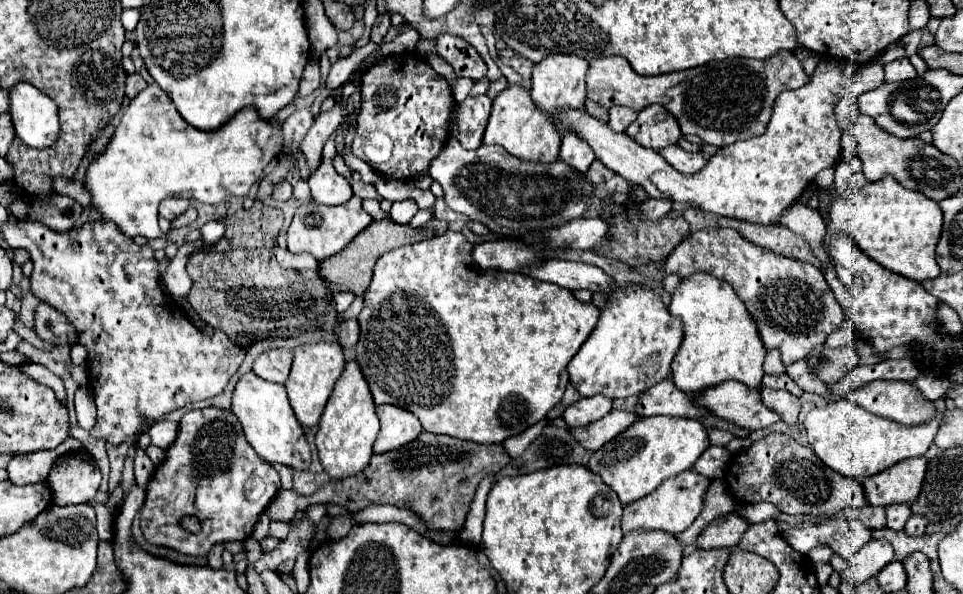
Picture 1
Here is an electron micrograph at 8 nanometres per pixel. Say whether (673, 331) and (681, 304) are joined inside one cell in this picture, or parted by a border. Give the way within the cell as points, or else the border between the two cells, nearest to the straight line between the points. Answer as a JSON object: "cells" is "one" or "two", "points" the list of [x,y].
{"cells":"two","points":[[669,308],[675,317],[682,319],[684,325],[684,339],[671,365],[671,379]]}

